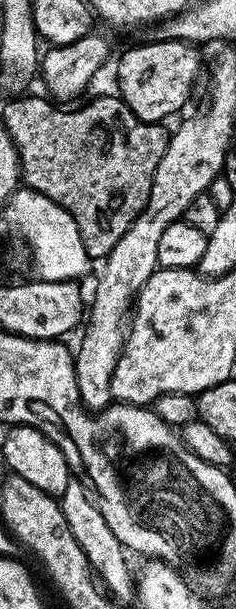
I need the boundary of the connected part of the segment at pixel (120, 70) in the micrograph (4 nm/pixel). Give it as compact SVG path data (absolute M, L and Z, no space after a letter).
M159 39L156 41L141 41L138 47L133 47L130 51L125 51L121 55L121 60L117 63L117 88L116 94L145 123L161 123L168 115L173 115L176 111L181 111L185 107L185 102L189 99L189 94L193 91L193 86L197 83L197 74L201 71L201 55L196 46L186 43L183 39Z

